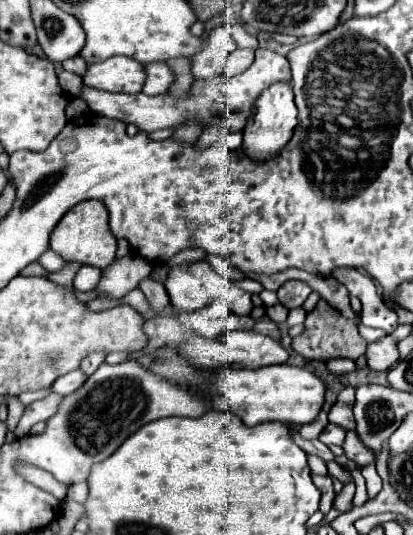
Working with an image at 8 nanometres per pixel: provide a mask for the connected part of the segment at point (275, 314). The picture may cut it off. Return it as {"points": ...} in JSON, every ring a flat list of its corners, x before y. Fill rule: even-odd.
{"points":[[275,303,271,307,267,307,267,315,269,319,273,319,275,323,283,323,287,319,287,309,281,303]]}

